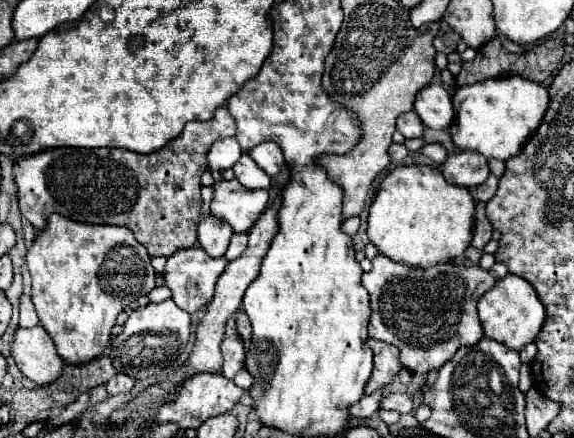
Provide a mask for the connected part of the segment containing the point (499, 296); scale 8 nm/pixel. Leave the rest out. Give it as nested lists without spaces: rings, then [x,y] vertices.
[[[506,274],[504,278],[496,280],[494,288],[488,290],[480,298],[478,314],[480,314],[482,328],[484,328],[484,336],[488,336],[488,338],[492,338],[508,348],[520,350],[524,344],[534,342],[536,334],[540,332],[540,328],[544,324],[546,310],[544,310],[536,290],[532,288],[532,284],[528,280],[514,276],[514,274]]]

